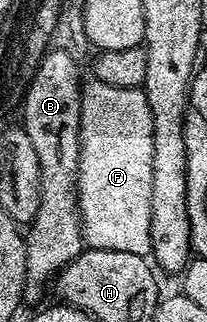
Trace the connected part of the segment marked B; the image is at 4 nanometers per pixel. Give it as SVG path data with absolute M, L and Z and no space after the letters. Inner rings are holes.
M47 51L42 63L35 70L25 99L20 104L22 110L21 127L32 138L32 150L36 150L36 162L40 164L40 210L28 226L24 239L26 242L26 285L24 300L27 305L34 304L42 296L42 287L61 273L68 262L84 251L82 222L78 206L78 159L80 158L80 118L82 117L82 88L78 84L78 64L66 52Z

